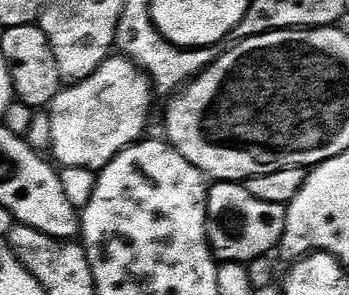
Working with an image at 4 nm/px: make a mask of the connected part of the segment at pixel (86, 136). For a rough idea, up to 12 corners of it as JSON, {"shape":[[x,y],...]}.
{"shape":[[110,55],[50,102],[52,159],[105,168],[146,135],[153,96]]}

